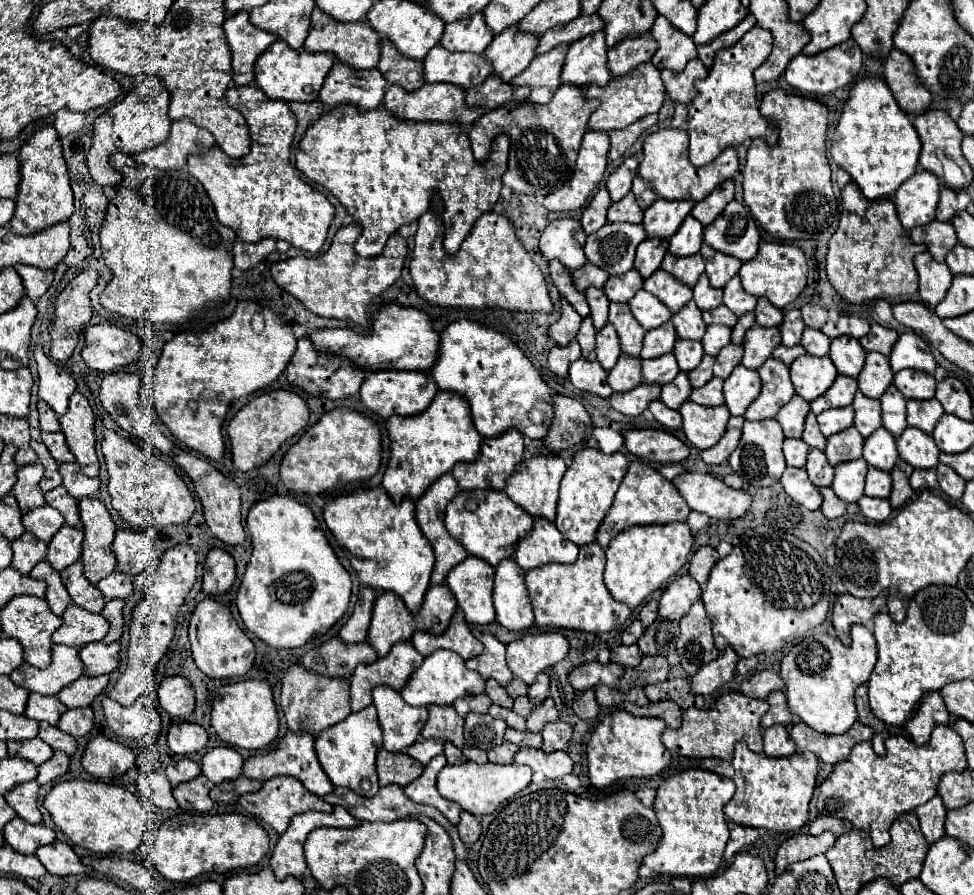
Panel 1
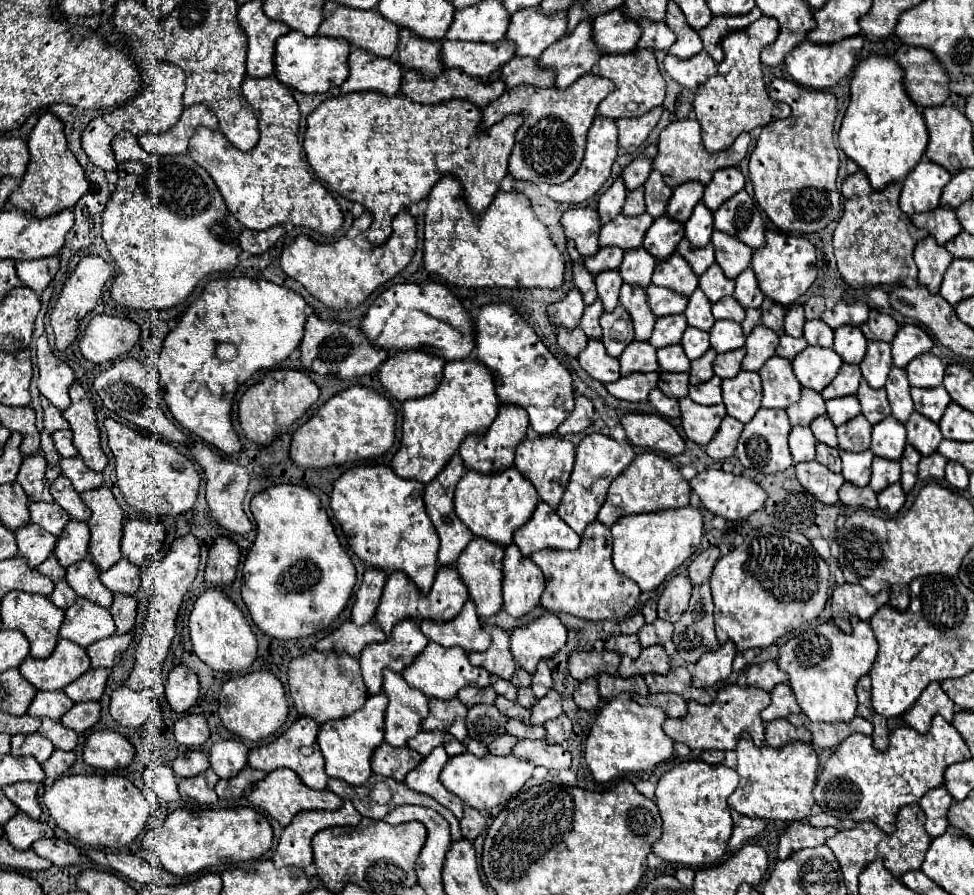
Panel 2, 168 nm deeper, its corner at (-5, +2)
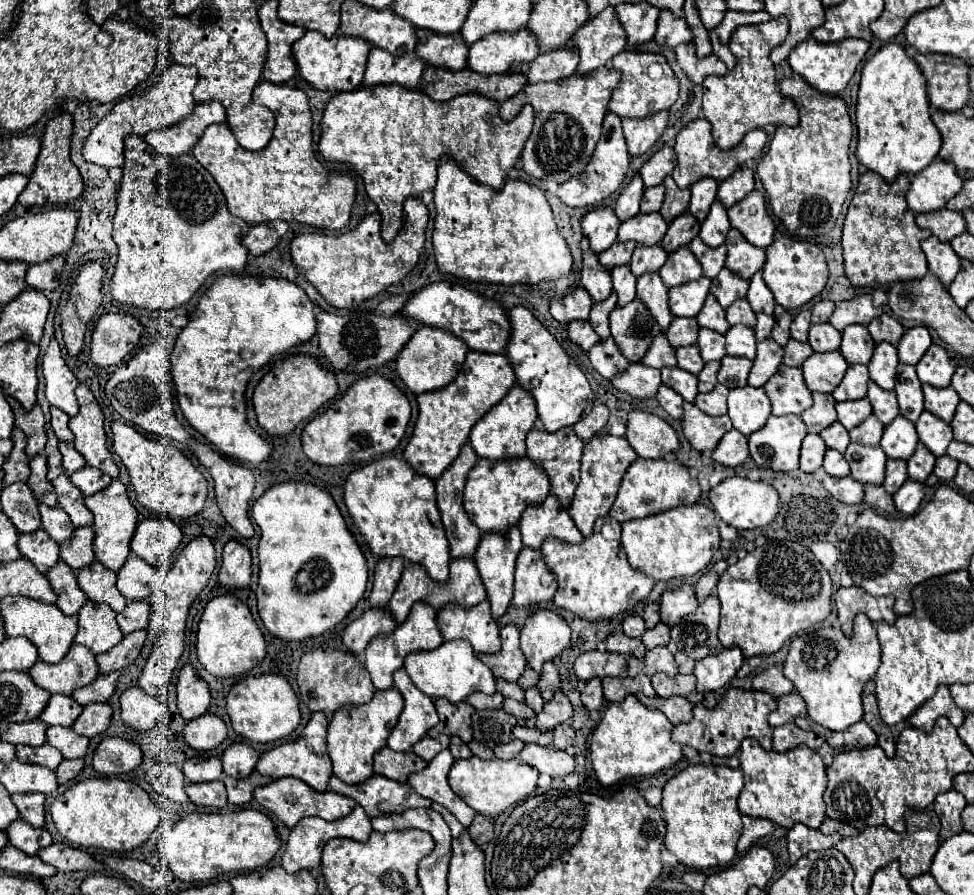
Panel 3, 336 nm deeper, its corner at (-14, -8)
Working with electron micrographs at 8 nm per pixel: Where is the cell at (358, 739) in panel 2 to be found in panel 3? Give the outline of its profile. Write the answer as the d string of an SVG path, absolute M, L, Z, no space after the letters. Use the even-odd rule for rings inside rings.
M391 688L387 692L375 692L373 700L363 708L341 708L329 722L329 756L333 760L333 774L347 784L361 784L373 776L373 756L387 746L387 738L397 724L403 710L401 694Z

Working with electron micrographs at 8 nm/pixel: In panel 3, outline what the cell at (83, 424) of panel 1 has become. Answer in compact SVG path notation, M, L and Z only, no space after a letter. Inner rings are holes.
M79 386L75 390L79 400L79 414L69 420L69 428L75 434L75 448L89 466L101 470L103 474L117 478L119 468L113 462L111 452L107 450L105 430L103 430L103 412L87 386Z

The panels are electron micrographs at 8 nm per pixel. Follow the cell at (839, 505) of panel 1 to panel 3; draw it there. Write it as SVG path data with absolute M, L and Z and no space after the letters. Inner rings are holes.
M865 484L865 498L863 502L871 508L877 508L877 510L883 510L887 514L893 514L895 512L895 506L893 506L893 498L881 488L881 486L871 486L871 484Z

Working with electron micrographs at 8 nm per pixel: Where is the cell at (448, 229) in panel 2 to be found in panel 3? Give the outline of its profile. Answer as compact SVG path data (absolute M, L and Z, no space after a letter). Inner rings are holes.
M445 158L437 170L437 186L435 194L435 232L433 232L433 248L437 266L443 274L457 276L469 282L491 282L491 284L539 284L543 280L555 280L571 274L571 252L567 242L559 234L551 208L537 186L525 184L521 180L507 180L503 190L495 192L483 184L477 184L471 176L467 176L459 166Z

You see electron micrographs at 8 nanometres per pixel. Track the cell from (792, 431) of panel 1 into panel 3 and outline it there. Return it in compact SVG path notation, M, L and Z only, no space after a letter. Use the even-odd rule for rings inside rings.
M815 392L815 394L813 394L813 406L807 408L807 410L801 414L801 420L805 422L807 432L819 434L821 430L829 428L829 426L837 420L833 396L831 396L831 394Z

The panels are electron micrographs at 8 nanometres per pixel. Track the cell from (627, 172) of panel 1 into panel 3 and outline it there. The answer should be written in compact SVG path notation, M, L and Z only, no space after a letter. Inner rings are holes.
M665 146L665 148L661 148L659 152L655 152L655 154L643 164L643 168L639 170L645 188L659 186L659 184L665 180L665 176L673 172L675 164L677 164L677 160L675 160L673 148Z

